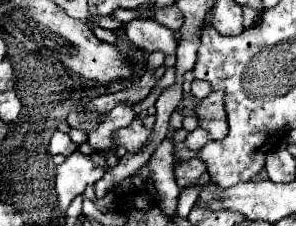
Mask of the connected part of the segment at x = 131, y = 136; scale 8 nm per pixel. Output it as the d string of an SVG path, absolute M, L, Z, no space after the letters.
M133 119L133 123L131 123L129 127L125 127L125 129L119 129L119 131L113 135L113 139L117 139L119 145L125 147L127 151L137 153L137 151L141 151L141 149L145 147L149 135L151 135L151 131L147 131L147 129L143 127L141 119Z

